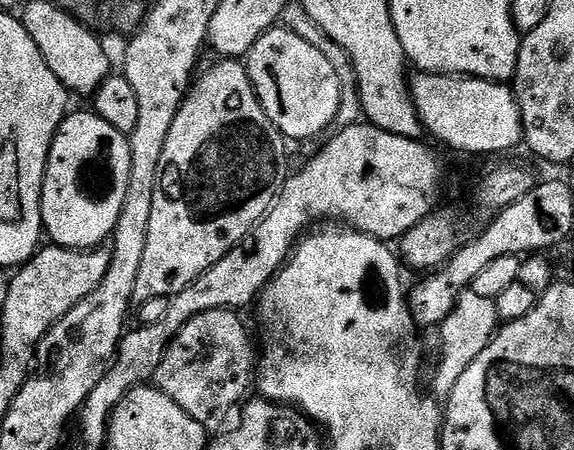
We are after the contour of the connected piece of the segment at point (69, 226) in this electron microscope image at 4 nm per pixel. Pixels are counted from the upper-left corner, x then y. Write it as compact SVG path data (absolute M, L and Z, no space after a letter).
M94 111L69 112L54 135L44 172L40 210L47 240L64 249L93 250L103 246L116 230L129 184L127 136L114 131L114 127Z

